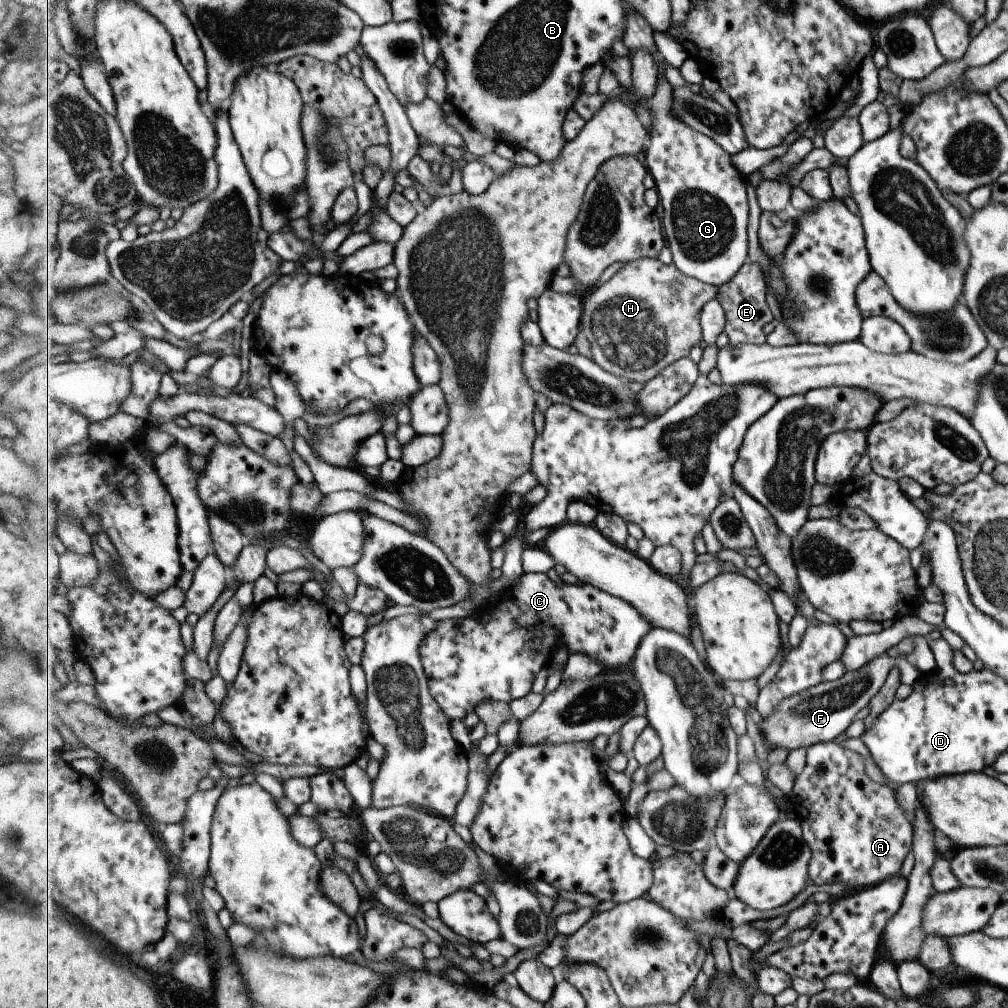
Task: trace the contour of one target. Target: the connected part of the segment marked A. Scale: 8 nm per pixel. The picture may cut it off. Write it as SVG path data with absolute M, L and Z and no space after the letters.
M832 741L809 745L805 753L805 772L797 778L795 794L805 802L807 810L807 815L800 821L805 844L812 851L809 863L812 884L841 884L851 890L860 890L891 878L900 871L903 859L912 846L912 828L895 800L893 788L880 786L867 778L861 755Z

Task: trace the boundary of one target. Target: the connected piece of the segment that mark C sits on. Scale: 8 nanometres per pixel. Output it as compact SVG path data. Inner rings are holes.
M525 573L519 582L515 584L515 600L513 596L504 596L497 600L491 599L484 603L484 606L480 609L472 611L463 618L455 618L436 622L437 626L435 630L427 633L427 638L424 640L424 644L421 644L421 660L424 661L425 674L428 676L429 688L431 689L433 698L437 700L437 704L441 705L444 709L445 714L449 715L451 720L462 720L471 712L476 712L480 704L483 704L485 700L496 700L497 702L511 702L511 700L523 698L531 692L531 686L535 682L535 676L539 674L539 670L547 668L550 659L553 654L557 651L557 645L564 644L567 651L573 654L585 654L585 656L591 656L597 664L603 664L603 668L606 669L624 669L631 666L634 656L636 655L637 648L641 646L645 634L649 632L651 628L654 628L653 624L649 622L648 617L644 617L635 606L629 604L629 601L621 600L621 597L613 596L610 592L605 592L604 589L597 588L591 584L580 583L580 584L565 584L557 587L551 578L546 573ZM516 622L519 622L521 626L529 623L531 626L531 636L535 634L534 640L525 640L525 630L517 629ZM541 626L543 626L543 644L537 642L537 634L541 634Z

